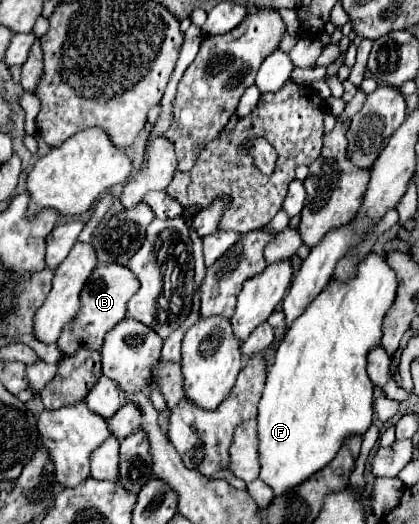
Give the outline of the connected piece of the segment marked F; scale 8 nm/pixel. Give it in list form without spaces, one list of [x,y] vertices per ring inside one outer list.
[[[370,253],[358,265],[358,277],[348,283],[330,281],[328,287],[310,303],[310,307],[292,323],[268,369],[266,387],[258,403],[259,478],[272,487],[274,495],[284,495],[302,485],[310,475],[326,467],[346,439],[364,435],[374,419],[374,385],[366,373],[366,355],[380,341],[380,323],[396,297],[396,275],[386,259]]]

